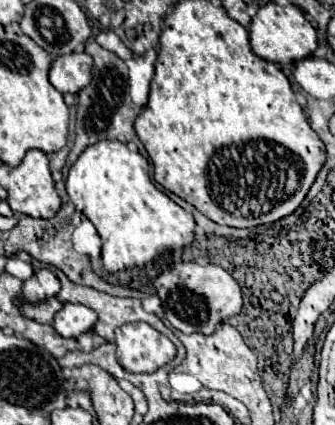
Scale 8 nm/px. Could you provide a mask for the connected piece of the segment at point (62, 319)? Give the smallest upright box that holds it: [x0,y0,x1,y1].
[52,303,96,337]

